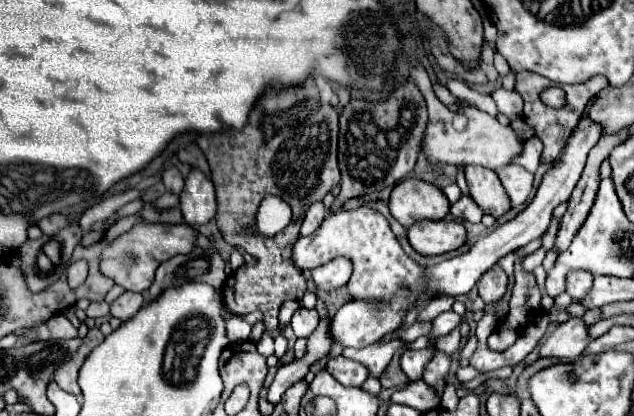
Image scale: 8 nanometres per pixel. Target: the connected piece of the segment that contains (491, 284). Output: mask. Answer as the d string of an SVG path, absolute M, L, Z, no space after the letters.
M495 266L495 270L489 270L481 276L481 280L477 282L477 288L485 304L495 304L503 298L507 290L507 274L499 266Z

